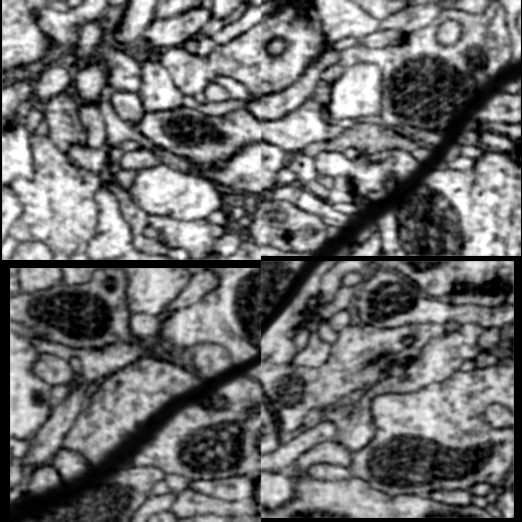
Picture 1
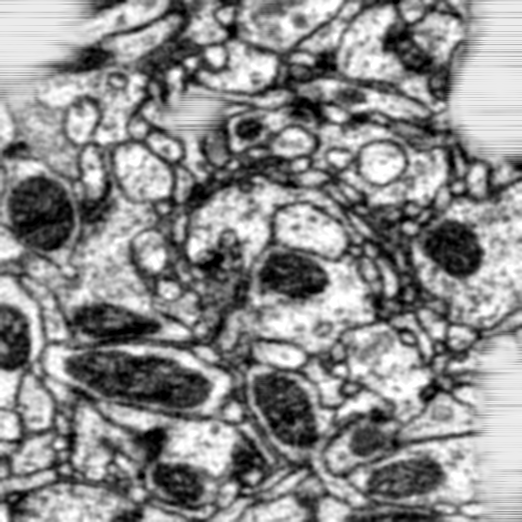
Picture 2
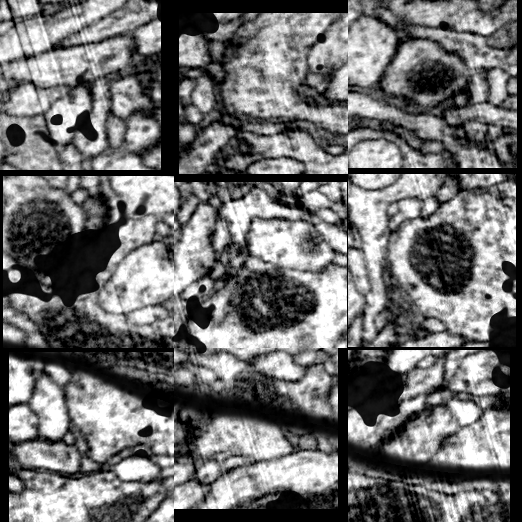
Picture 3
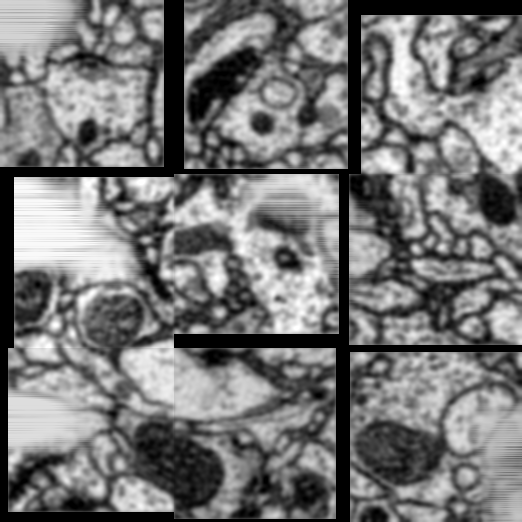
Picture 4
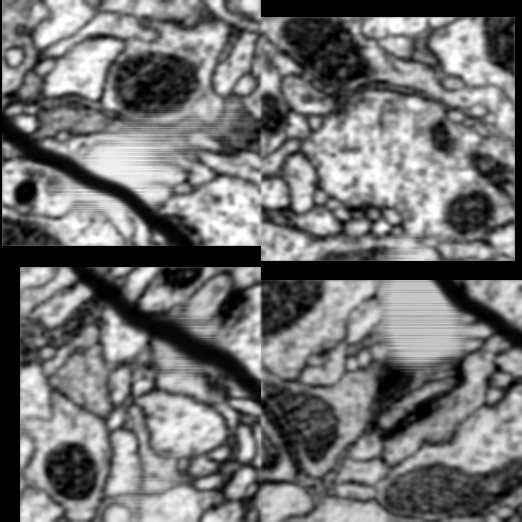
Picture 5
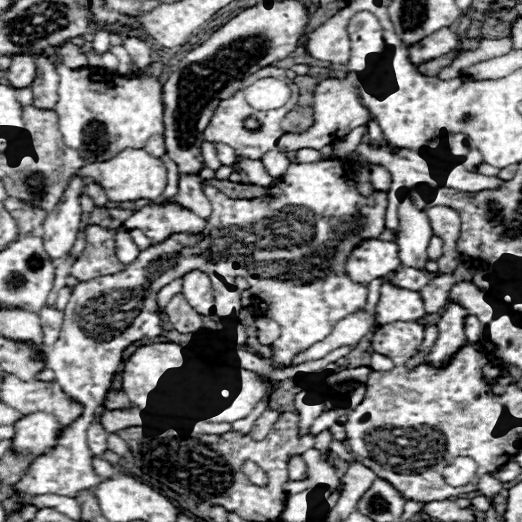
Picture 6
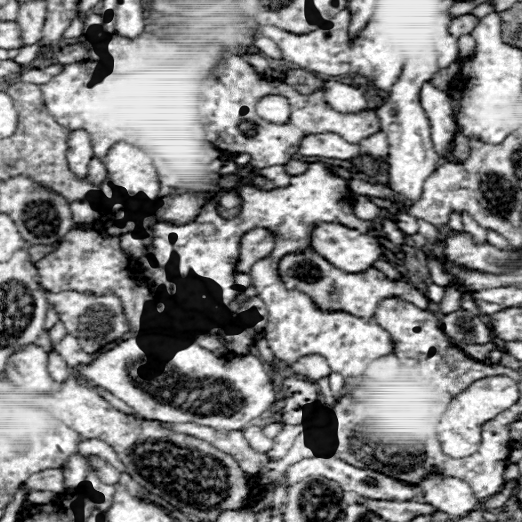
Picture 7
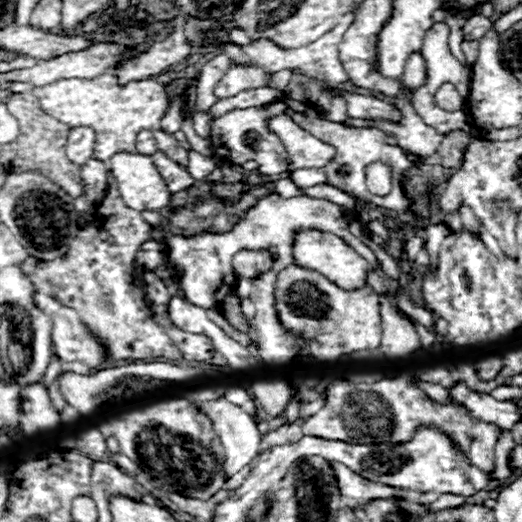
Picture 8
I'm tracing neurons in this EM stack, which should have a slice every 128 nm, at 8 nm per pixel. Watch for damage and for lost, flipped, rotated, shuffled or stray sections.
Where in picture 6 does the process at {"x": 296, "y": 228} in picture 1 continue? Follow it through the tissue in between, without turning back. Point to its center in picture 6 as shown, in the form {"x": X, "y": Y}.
{"x": 372, "y": 260}

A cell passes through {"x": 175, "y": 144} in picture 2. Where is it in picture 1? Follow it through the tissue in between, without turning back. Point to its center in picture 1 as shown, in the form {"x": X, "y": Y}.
{"x": 159, "y": 93}

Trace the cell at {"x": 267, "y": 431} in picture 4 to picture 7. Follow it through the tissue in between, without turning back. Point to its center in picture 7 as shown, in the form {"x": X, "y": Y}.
{"x": 285, "y": 439}

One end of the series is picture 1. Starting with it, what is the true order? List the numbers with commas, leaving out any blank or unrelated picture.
1, 5, 3, 2, 8, 7, 4, 6

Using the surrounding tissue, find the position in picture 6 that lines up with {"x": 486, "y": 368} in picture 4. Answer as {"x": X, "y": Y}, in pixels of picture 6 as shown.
{"x": 485, "y": 364}

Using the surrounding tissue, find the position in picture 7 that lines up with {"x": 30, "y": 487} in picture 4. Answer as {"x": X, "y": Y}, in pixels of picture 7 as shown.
{"x": 22, "y": 498}

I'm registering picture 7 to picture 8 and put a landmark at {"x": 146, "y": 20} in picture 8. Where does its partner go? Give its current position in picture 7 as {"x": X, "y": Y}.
{"x": 144, "y": 11}

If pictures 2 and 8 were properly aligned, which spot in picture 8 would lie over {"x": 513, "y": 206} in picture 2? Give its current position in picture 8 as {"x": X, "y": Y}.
{"x": 518, "y": 226}

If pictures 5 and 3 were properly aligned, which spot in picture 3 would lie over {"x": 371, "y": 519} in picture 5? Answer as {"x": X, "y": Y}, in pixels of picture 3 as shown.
{"x": 357, "y": 486}

